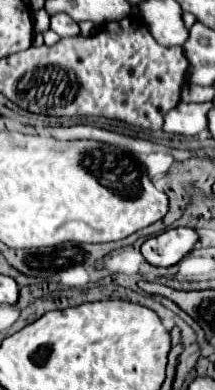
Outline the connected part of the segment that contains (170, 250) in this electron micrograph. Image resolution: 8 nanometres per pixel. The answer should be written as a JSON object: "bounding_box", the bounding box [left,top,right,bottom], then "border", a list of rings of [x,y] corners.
{"bounding_box":[141,227,197,267],"border":[[[177,227],[177,229],[165,231],[161,235],[149,237],[141,245],[141,253],[143,253],[145,261],[151,265],[171,267],[177,261],[181,261],[181,257],[185,253],[189,253],[195,243],[197,243],[197,233],[193,229]]]}

